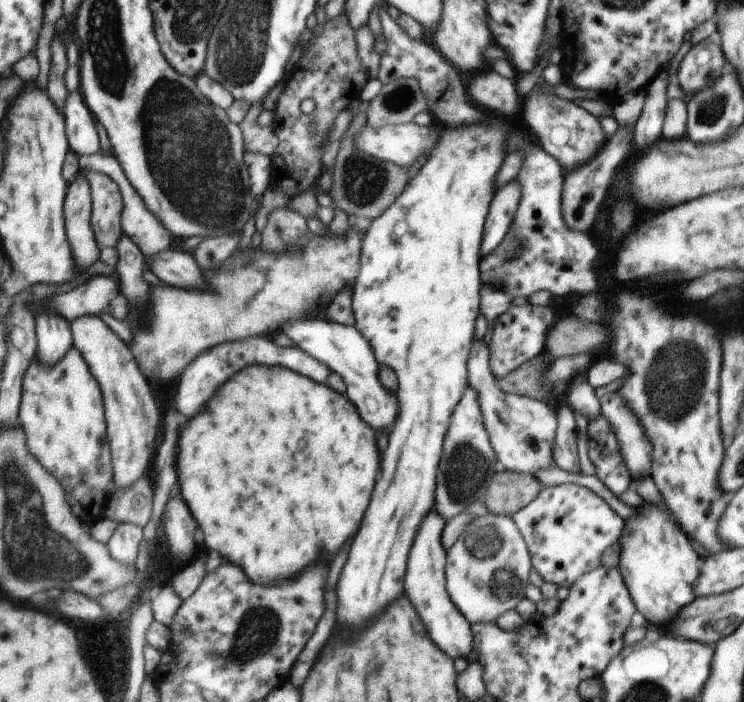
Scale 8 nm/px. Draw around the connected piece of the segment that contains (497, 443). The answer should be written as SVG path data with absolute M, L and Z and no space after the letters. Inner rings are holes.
M473 342L473 354L469 354L469 382L478 392L482 421L501 469L533 475L536 470L555 465L552 462L554 407L523 395L504 393L488 367L488 348L484 343Z

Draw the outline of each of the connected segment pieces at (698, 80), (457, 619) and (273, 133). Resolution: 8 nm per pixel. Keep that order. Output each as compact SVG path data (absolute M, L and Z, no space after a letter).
M715 37L701 39L695 45L691 45L681 58L676 69L675 78L679 86L684 90L680 98L686 101L697 89L709 86L717 78L727 64L725 54Z
M431 510L429 518L421 522L421 530L417 530L417 542L413 542L413 554L409 554L409 574L405 582L405 592L409 592L409 598L413 598L413 606L421 610L421 618L425 618L425 626L429 626L429 634L433 634L433 642L449 654L449 658L463 658L471 653L473 648L473 630L470 629L468 619L457 610L451 598L447 598L445 592L445 578L443 568L447 568L445 562L445 550L441 546L441 530L443 530L443 518Z
M256 111L245 117L240 124L244 130L244 141L246 142L246 151L260 152L270 157L276 153L280 145L280 138L274 126L259 126L256 120Z

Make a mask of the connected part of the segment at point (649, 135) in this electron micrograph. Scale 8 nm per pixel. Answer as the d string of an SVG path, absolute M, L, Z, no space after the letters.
M661 65L660 73L657 73L656 77L648 84L641 116L635 122L633 142L637 148L647 148L651 142L655 142L659 138L666 107L665 88L667 88L667 82L669 82L667 65Z

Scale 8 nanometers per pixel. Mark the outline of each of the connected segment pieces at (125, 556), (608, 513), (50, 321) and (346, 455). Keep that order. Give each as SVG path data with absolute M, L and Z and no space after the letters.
M121 523L117 525L107 545L112 556L121 564L134 567L141 542L143 542L143 527L132 523Z
M571 483L541 489L524 509L513 513L510 518L520 531L522 538L525 539L525 546L528 546L533 568L542 580L566 589L600 564L604 550L615 545L624 529L624 520L617 516L603 499L595 495L591 489Z
M39 313L36 316L36 331L38 334L38 354L42 363L57 364L57 360L67 354L65 350L73 348L73 334L69 322L61 314Z
M249 366L241 370L231 382L225 382L221 390L217 390L215 398L205 406L197 418L189 420L181 428L181 440L179 440L179 458L177 458L177 472L181 482L181 492L199 522L199 526L205 530L207 546L211 550L221 552L231 562L241 562L247 576L257 584L271 584L279 578L291 578L297 576L303 568L313 564L319 556L331 556L341 548L341 540L347 532L351 532L357 526L357 520L361 520L363 510L369 504L369 496L377 478L379 470L379 454L375 448L375 434L373 430L357 416L351 402L347 402L341 394L337 394L333 388L325 384L317 384L315 380L297 374L283 366Z

